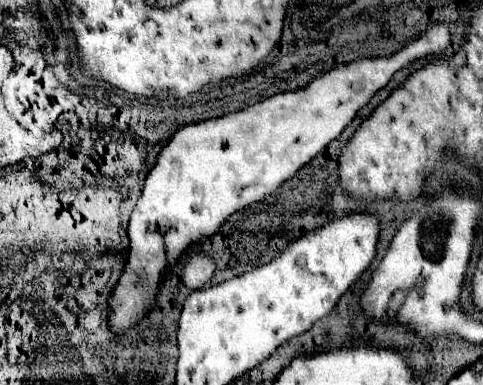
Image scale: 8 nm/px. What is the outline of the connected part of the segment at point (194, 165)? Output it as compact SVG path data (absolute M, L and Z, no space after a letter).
M439 23L391 57L361 59L349 65L339 65L327 71L325 75L313 79L305 89L279 93L243 111L181 127L159 153L155 167L149 171L145 179L143 195L131 213L129 221L131 247L127 265L107 303L109 309L107 319L113 335L123 335L127 329L135 327L139 319L143 319L149 313L149 309L155 307L155 295L159 289L157 285L161 283L161 275L167 267L173 267L177 263L183 251L187 251L193 243L215 235L233 213L273 195L323 147L327 147L333 139L337 139L343 133L343 129L355 119L359 109L365 107L371 101L371 97L379 89L383 89L399 69L407 67L409 63L421 57L441 55L447 49L447 45L449 45L449 27Z

